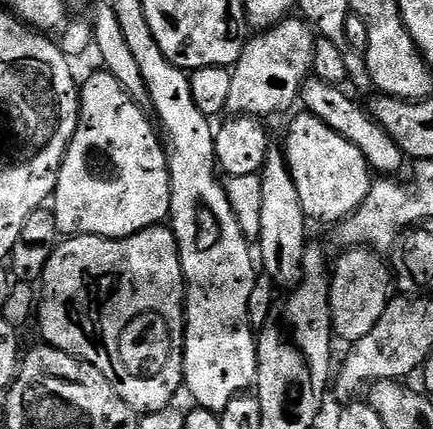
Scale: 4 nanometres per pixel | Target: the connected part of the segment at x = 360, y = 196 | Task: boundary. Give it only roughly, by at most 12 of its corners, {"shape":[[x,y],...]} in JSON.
{"shape":[[312,112],[281,151],[308,221],[338,226],[365,202],[372,170]]}

